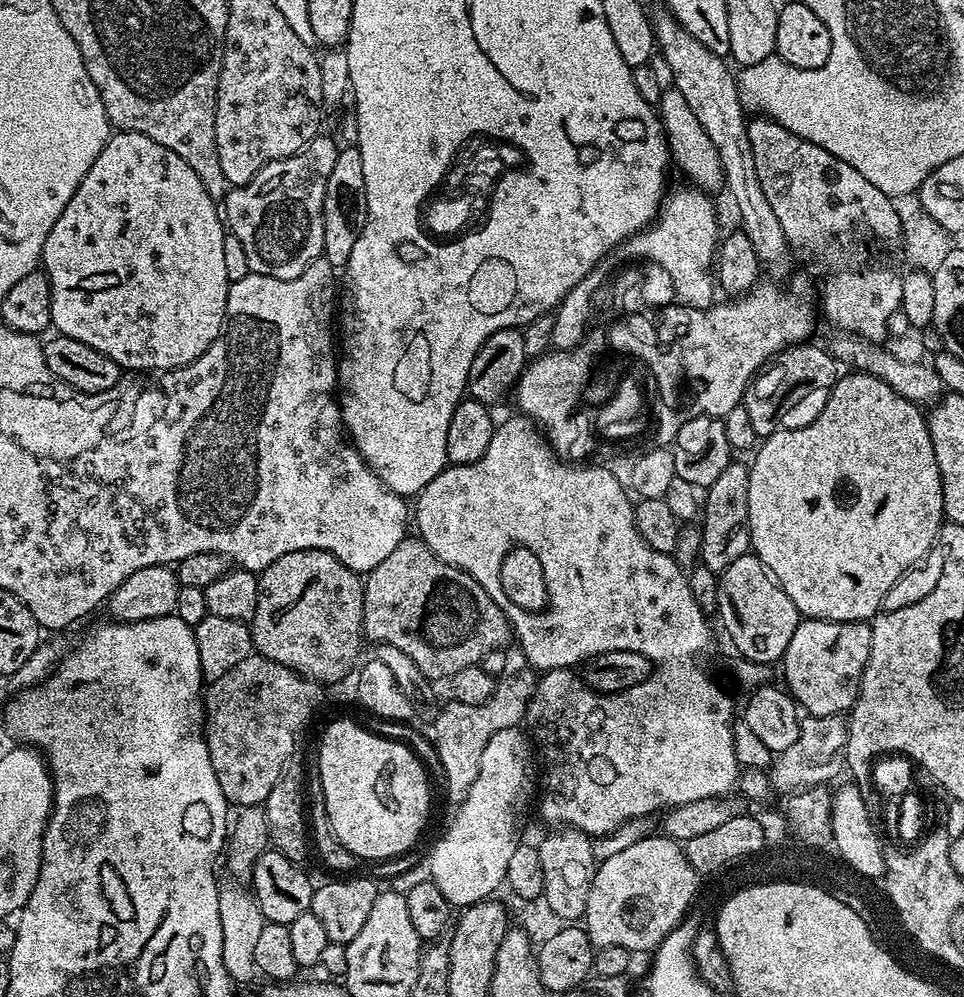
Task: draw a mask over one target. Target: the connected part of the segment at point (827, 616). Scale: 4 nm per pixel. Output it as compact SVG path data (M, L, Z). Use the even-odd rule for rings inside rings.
M853 371L848 375L852 376L841 375L836 383L832 385L830 391L827 393L827 396L829 395L828 404L821 406L820 413L818 413L809 424L804 424L801 428L786 429L787 427L785 427L783 430L777 430L755 449L754 457L756 456L756 459L751 460L751 467L748 469L748 473L750 474L750 518L748 519L748 535L750 537L751 551L764 563L769 572L771 572L772 577L780 583L780 588L790 598L790 602L794 602L794 606L799 610L801 617L811 617L811 619L814 620L862 620L868 622L881 611L882 605L880 605L880 603L887 598L888 589L894 587L895 584L899 582L900 575L902 575L907 568L914 567L915 564L931 550L932 543L934 545L937 543L940 535L940 526L945 523L946 517L944 514L944 503L942 502L942 478L938 474L938 462L934 458L934 446L930 442L930 430L928 429L928 421L925 413L921 411L917 405L910 403L906 398L902 398L902 394L895 392L886 382L869 376L866 372Z

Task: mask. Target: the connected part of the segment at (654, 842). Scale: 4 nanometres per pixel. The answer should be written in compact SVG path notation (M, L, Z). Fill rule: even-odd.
M663 834L643 836L641 840L634 842L634 846L626 846L626 850L599 861L594 882L590 886L590 899L586 902L582 917L583 927L597 949L622 946L633 954L651 953L664 944L668 932L680 922L680 912L685 912L692 888L692 867L683 847Z

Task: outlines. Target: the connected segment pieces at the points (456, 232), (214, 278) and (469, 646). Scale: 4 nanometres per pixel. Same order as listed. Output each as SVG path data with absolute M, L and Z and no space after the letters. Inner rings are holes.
M468 132L468 136L460 136L456 148L448 152L444 172L436 176L436 184L432 184L432 188L420 196L420 204L416 204L416 232L420 232L428 244L436 244L436 248L449 248L452 244L460 244L460 240L468 240L468 236L480 236L492 217L494 194L500 192L500 184L504 184L508 176L528 176L528 172L532 172L532 156L528 156L528 148L524 148L520 140L500 136L500 132Z
M117 131L109 136L102 154L94 158L94 166L82 178L78 190L74 190L74 198L66 202L66 210L58 214L58 222L50 230L46 238L46 246L42 257L42 271L48 277L52 301L51 327L61 336L69 336L102 354L121 368L136 374L155 374L167 372L170 368L181 368L194 358L198 358L212 343L220 337L224 329L224 321L228 314L228 286L230 281L226 278L225 256L222 255L222 242L226 235L226 224L222 219L221 209L217 201L202 186L202 178L174 154L174 150L166 150L166 146L158 146L154 138L146 138L146 134Z
M405 538L398 542L394 551L382 562L378 562L372 572L367 573L363 585L363 635L367 639L369 636L373 645L398 646L398 650L407 654L410 662L414 662L414 666L418 666L418 670L422 670L422 674L426 674L433 682L447 681L458 674L458 670L479 664L483 656L490 654L490 650L507 649L508 643L513 643L514 633L498 602L494 602L494 598L490 598L490 594L486 594L486 590L482 590L482 586L470 578L470 574L453 564L442 562L442 558L438 558L434 550L430 550L419 538Z

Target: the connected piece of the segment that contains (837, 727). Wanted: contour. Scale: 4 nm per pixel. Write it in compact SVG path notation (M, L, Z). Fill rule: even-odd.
M843 715L838 716L808 716L801 719L800 733L794 742L785 752L779 753L770 765L770 777L773 789L777 793L791 794L800 791L802 786L820 786L825 783L824 779L835 770L841 767L844 747L848 741L848 726Z

